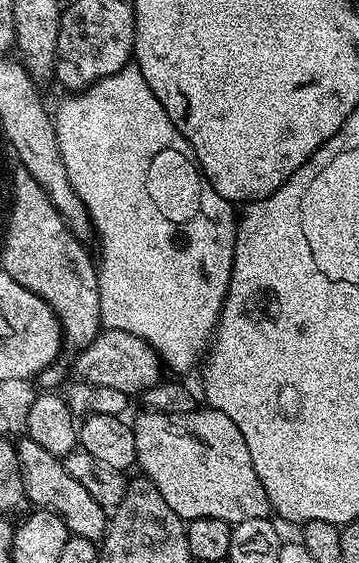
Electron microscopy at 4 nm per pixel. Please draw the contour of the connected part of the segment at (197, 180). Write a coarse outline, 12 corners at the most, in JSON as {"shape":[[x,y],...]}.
{"shape":[[135,64],[54,110],[100,325],[205,357],[238,214]]}

